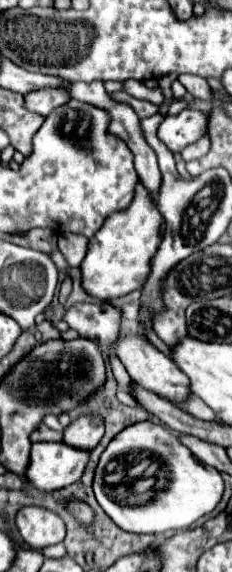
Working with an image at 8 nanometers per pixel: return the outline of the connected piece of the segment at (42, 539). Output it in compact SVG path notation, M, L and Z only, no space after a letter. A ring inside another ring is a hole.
M24 506L16 514L16 528L22 540L32 550L42 550L46 546L64 540L66 526L58 514L40 506Z

